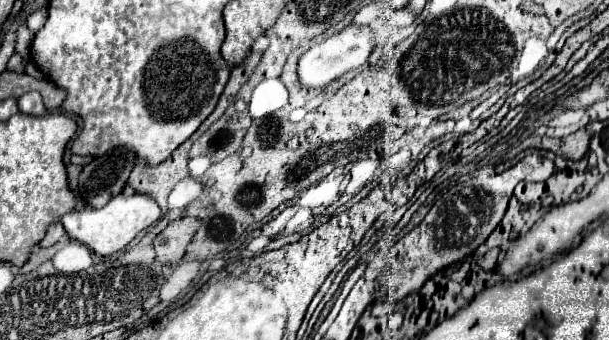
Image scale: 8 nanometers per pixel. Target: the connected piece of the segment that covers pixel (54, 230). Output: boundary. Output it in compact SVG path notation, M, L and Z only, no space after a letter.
M52 223L50 227L48 227L48 233L46 233L46 237L38 243L40 247L50 247L50 245L56 245L62 237L66 235L66 229L62 227L62 223Z

